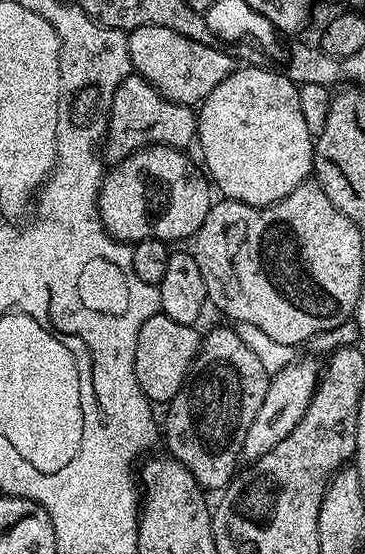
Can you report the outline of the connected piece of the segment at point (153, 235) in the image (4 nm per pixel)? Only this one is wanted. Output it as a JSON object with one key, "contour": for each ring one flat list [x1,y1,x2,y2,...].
{"contour":[[142,147,136,153,132,153,127,159,122,160,120,163,115,163,105,172,102,187,98,191,98,219,102,222,102,229,107,235,114,239,121,239,123,243,135,244,142,239,165,239,173,241,173,239,186,239,189,240,200,229,200,225,204,225,204,217,208,217,210,208,212,206,212,198,210,199,210,191,212,195,212,187,208,182,207,176,201,170,198,171,194,168,192,160,186,156,185,150,176,147]]}

